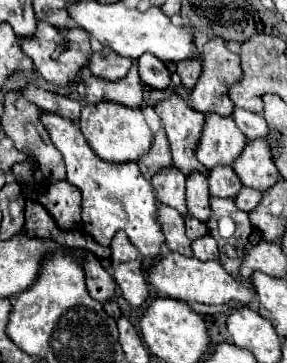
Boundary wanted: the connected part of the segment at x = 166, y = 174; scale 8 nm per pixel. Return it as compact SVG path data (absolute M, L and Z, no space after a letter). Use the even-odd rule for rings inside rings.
M174 166L164 168L162 172L158 172L152 178L152 186L154 186L158 202L178 210L182 214L182 218L188 216L186 200L184 200L184 182L186 182L186 176L182 172L178 172L178 168L174 168Z

